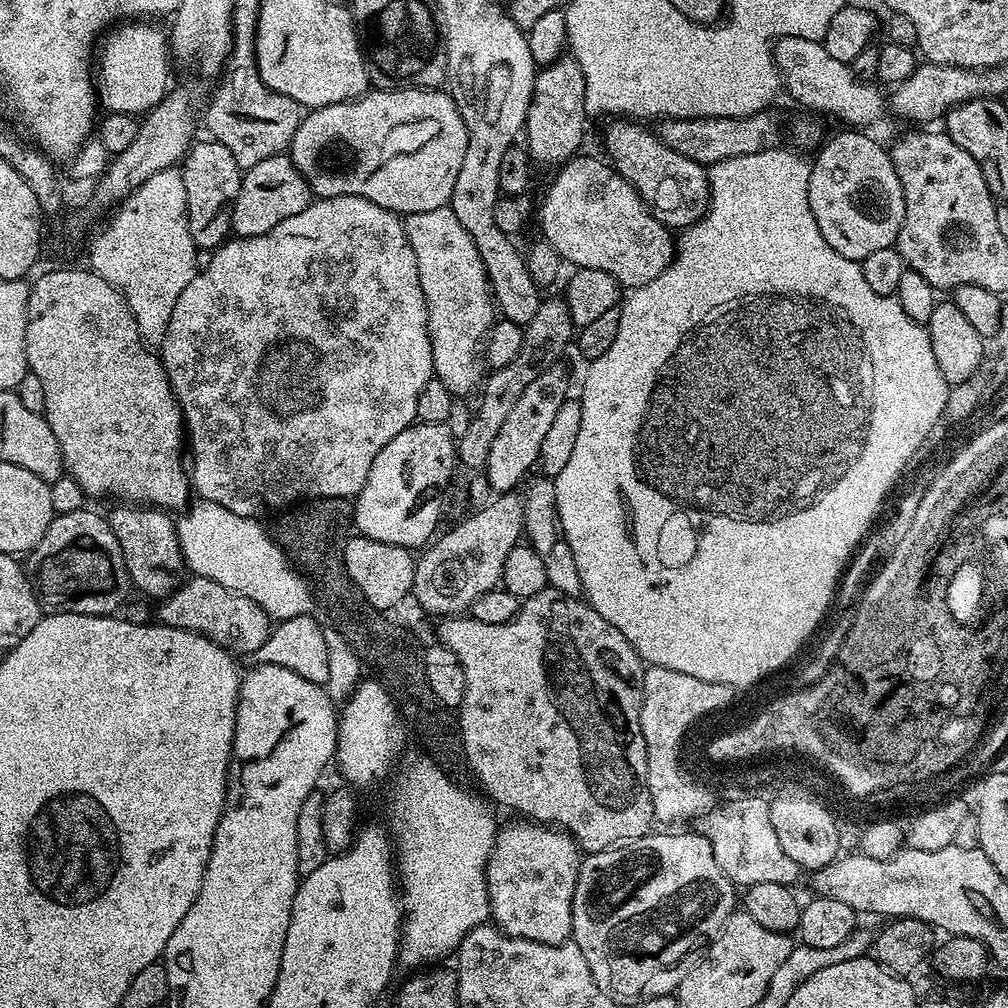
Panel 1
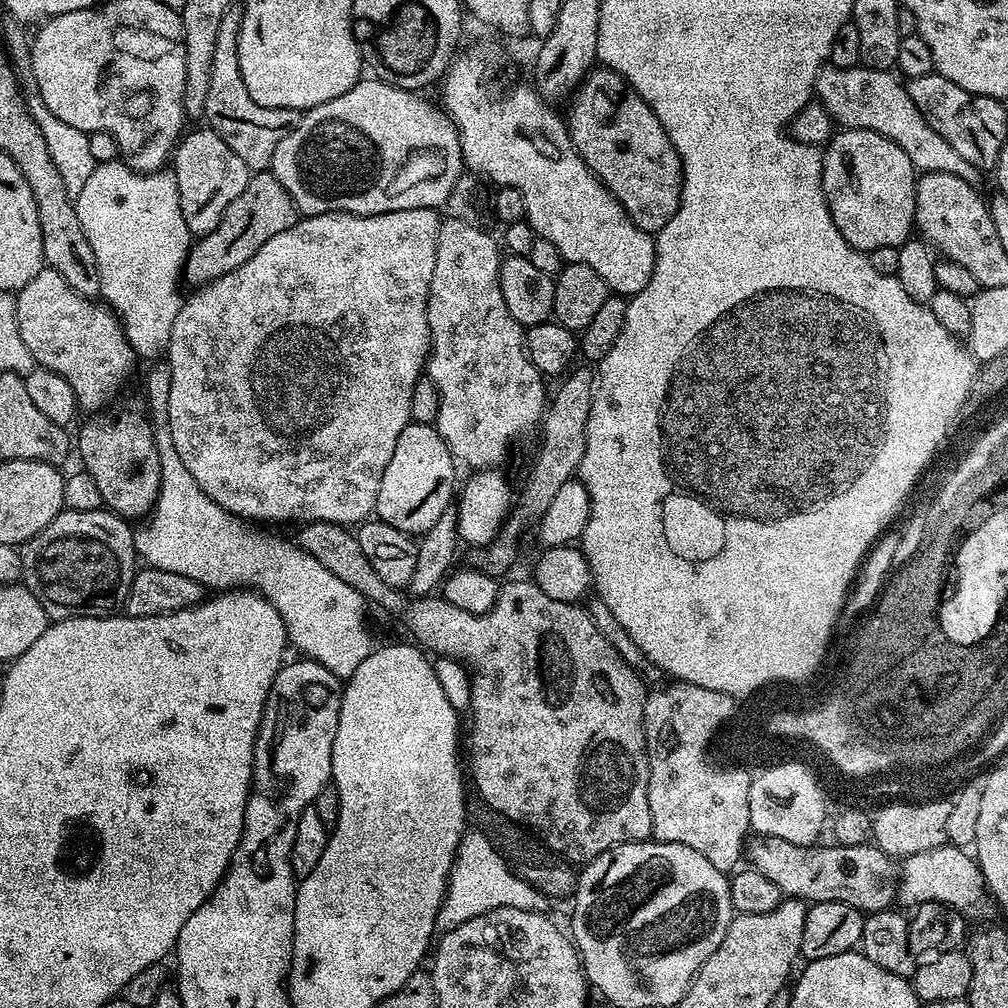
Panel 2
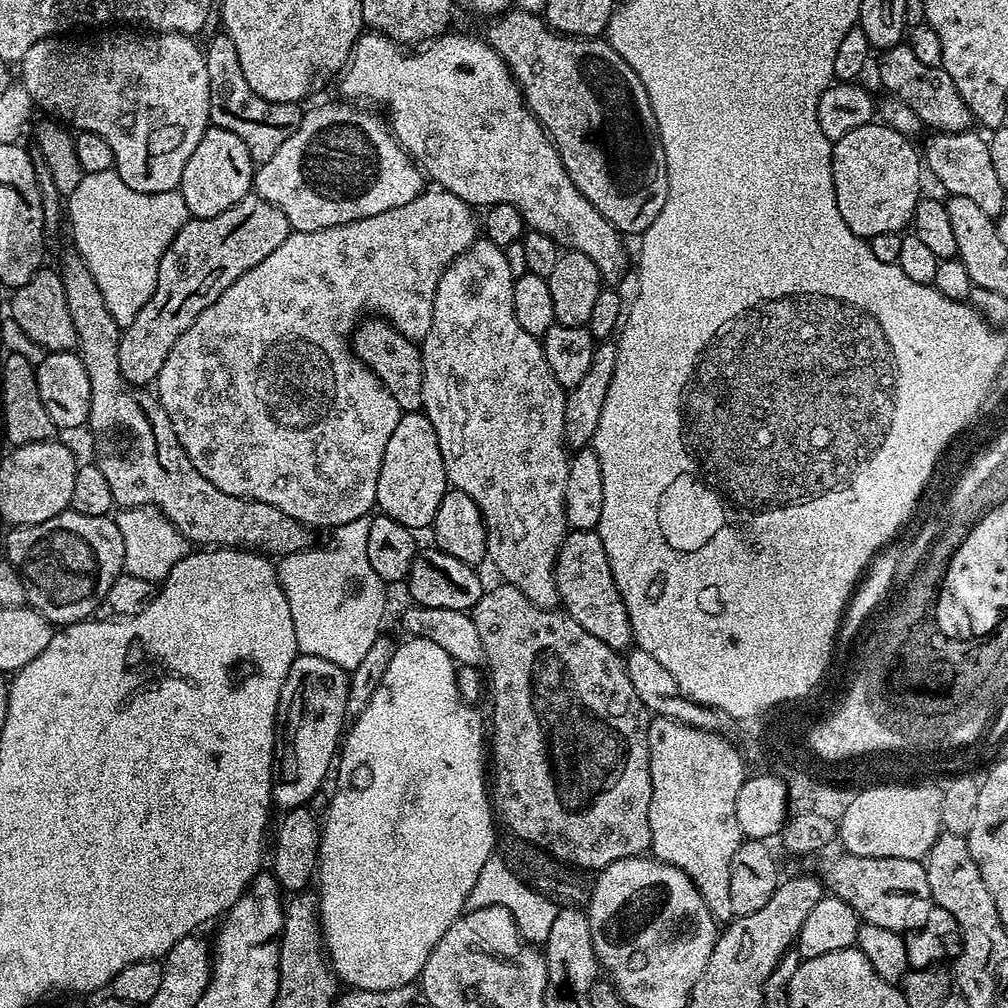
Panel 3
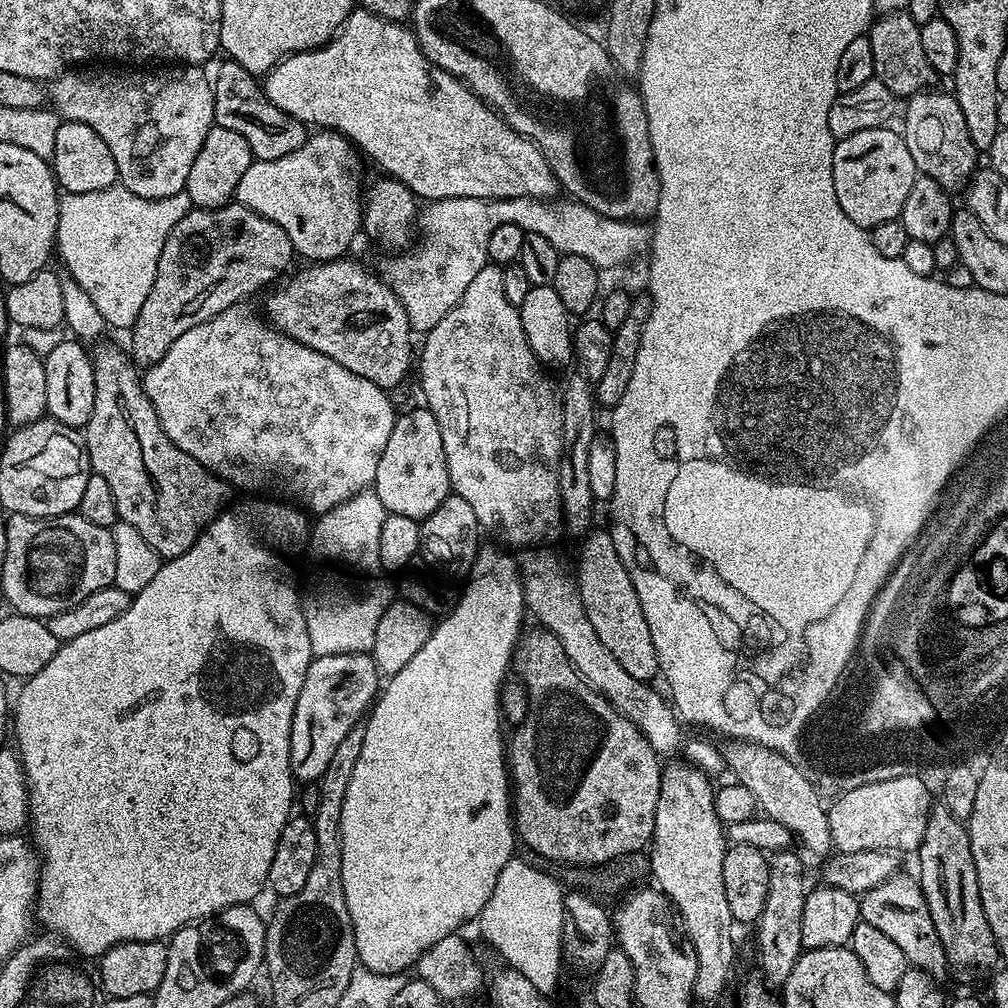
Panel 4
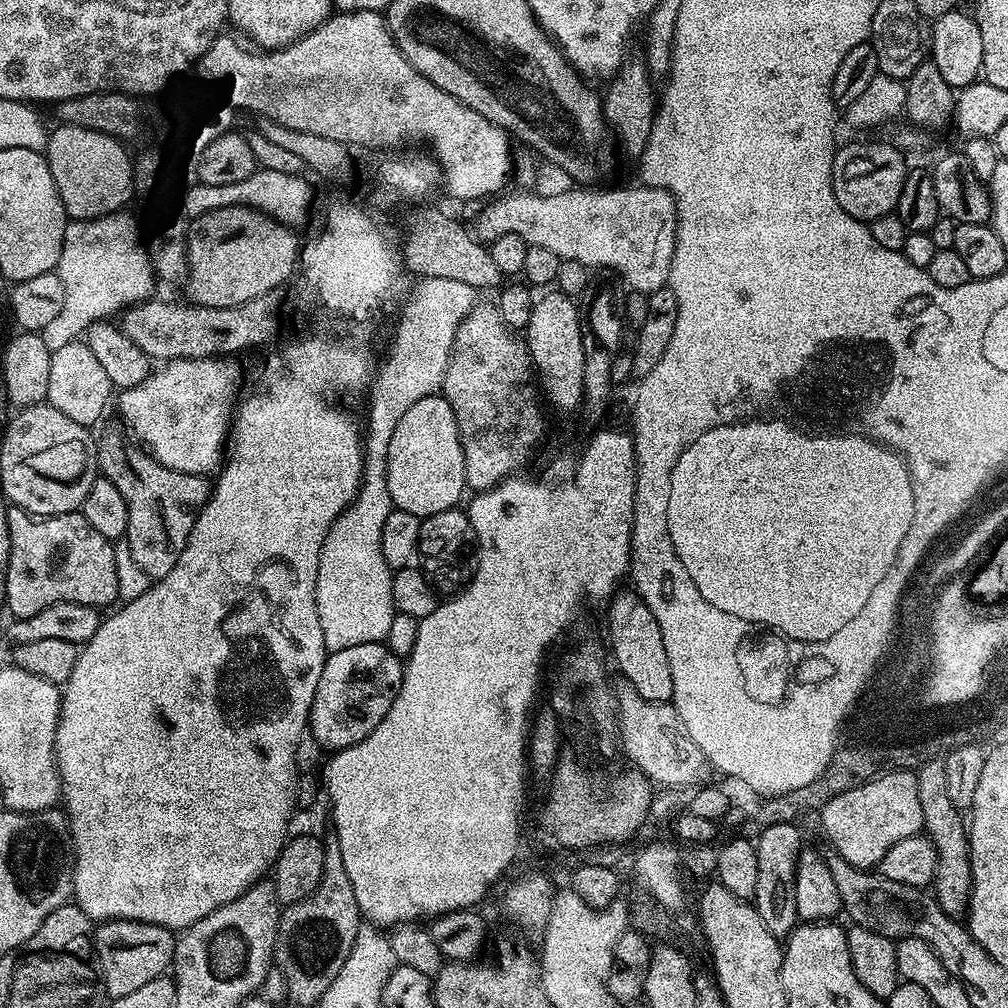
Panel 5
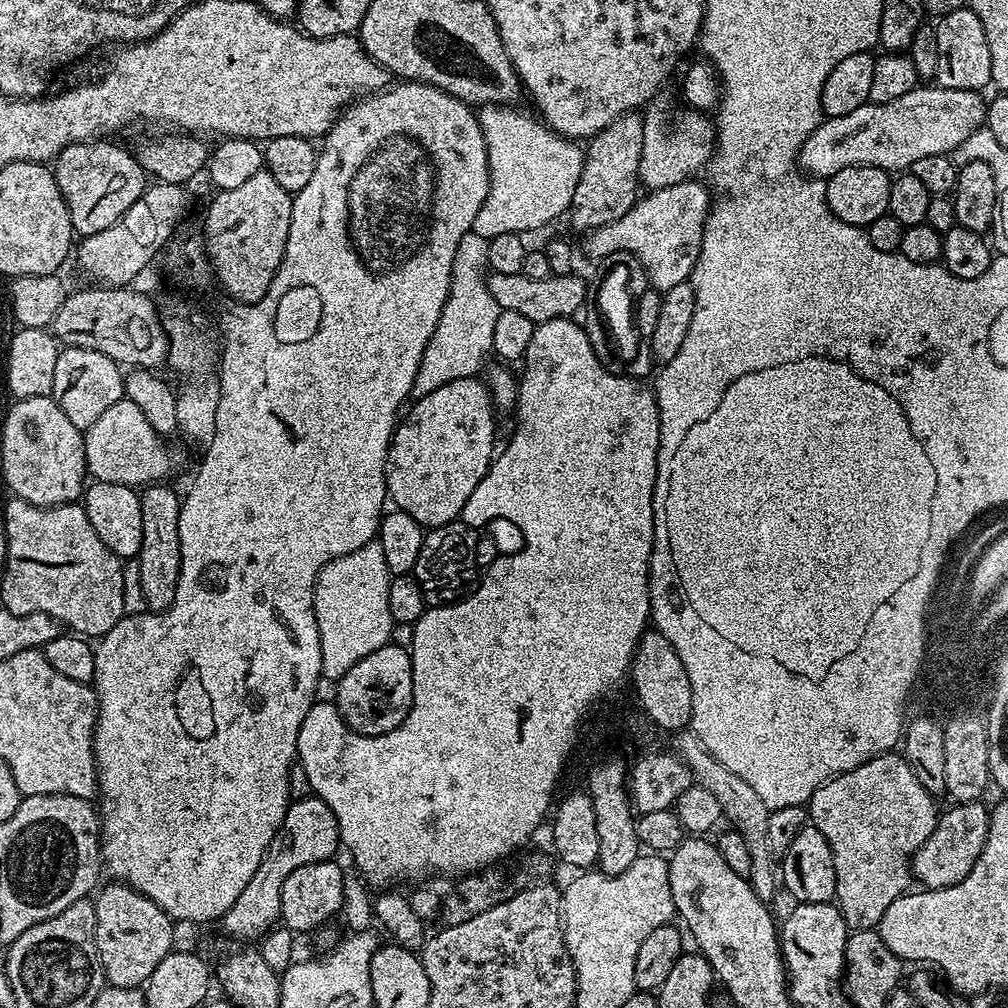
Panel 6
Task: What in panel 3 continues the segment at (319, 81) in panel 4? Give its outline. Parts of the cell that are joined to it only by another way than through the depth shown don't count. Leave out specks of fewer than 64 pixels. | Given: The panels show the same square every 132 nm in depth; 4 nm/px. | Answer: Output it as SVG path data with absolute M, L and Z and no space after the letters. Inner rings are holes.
M365 31L356 39L352 56L339 73L340 92L344 95L341 97L348 102L381 104L388 108L386 123L393 136L420 165L425 177L436 183L433 185L473 206L513 204L529 229L546 234L561 249L586 254L586 258L598 266L605 281L622 279L628 268L625 237L613 224L606 222L606 218L582 198L578 186L570 182L570 174L566 174L558 150L532 111L524 105L520 86L504 59L489 46L487 39L452 35L445 34L404 56L405 49L395 40L379 32Z

